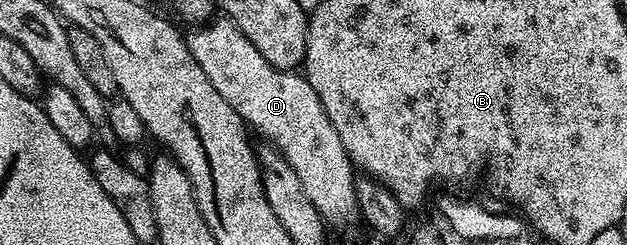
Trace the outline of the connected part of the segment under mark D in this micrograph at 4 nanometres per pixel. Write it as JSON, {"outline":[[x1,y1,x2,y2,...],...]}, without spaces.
{"outline":[[213,19,206,24,192,30,193,34,185,37,187,47,203,67,203,75,211,79,211,87,231,103,233,110,241,116,242,121,254,134,262,133,266,142,277,146,280,153,291,163,295,175,299,175,299,183,303,183,303,191,307,191,307,199,315,203,315,211,330,226,358,224,359,210,357,208,357,192,355,191,355,166,350,161,343,143,339,143,339,134,335,127,331,127,331,119,327,119,327,111,323,111,323,103,319,103,319,95,307,83,307,79,300,72,288,69,276,69,255,51,255,43,239,31,228,19]]}

